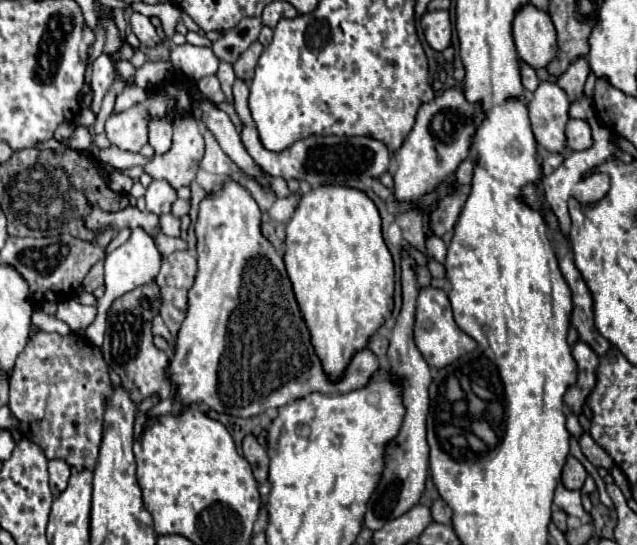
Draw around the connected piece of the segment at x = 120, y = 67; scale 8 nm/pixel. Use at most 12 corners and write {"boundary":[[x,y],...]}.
{"boundary":[[115,60],[117,72],[131,86],[135,74],[133,64],[127,60]]}

